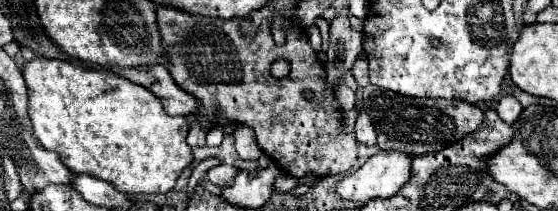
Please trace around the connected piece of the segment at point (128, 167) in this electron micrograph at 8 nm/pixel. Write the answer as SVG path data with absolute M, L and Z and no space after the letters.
M31 59L23 69L23 79L29 95L29 117L37 139L45 149L59 153L59 159L77 175L87 173L109 181L123 193L167 193L193 159L191 147L185 143L189 131L185 119L167 115L151 91L105 67L79 67L61 59Z

